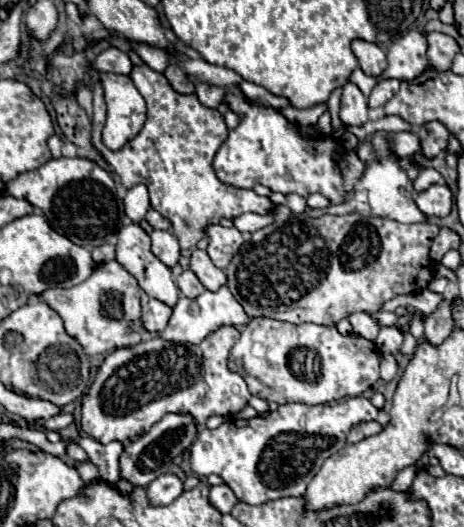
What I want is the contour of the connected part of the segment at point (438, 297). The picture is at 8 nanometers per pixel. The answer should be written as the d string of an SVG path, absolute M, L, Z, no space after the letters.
M421 290L419 294L413 294L413 296L399 296L399 298L393 298L389 302L385 302L381 306L381 310L389 310L389 312L395 312L395 308L399 306L409 306L413 304L417 310L421 310L423 314L429 314L429 312L435 312L437 306L441 304L443 300L443 294L429 292L429 290Z

